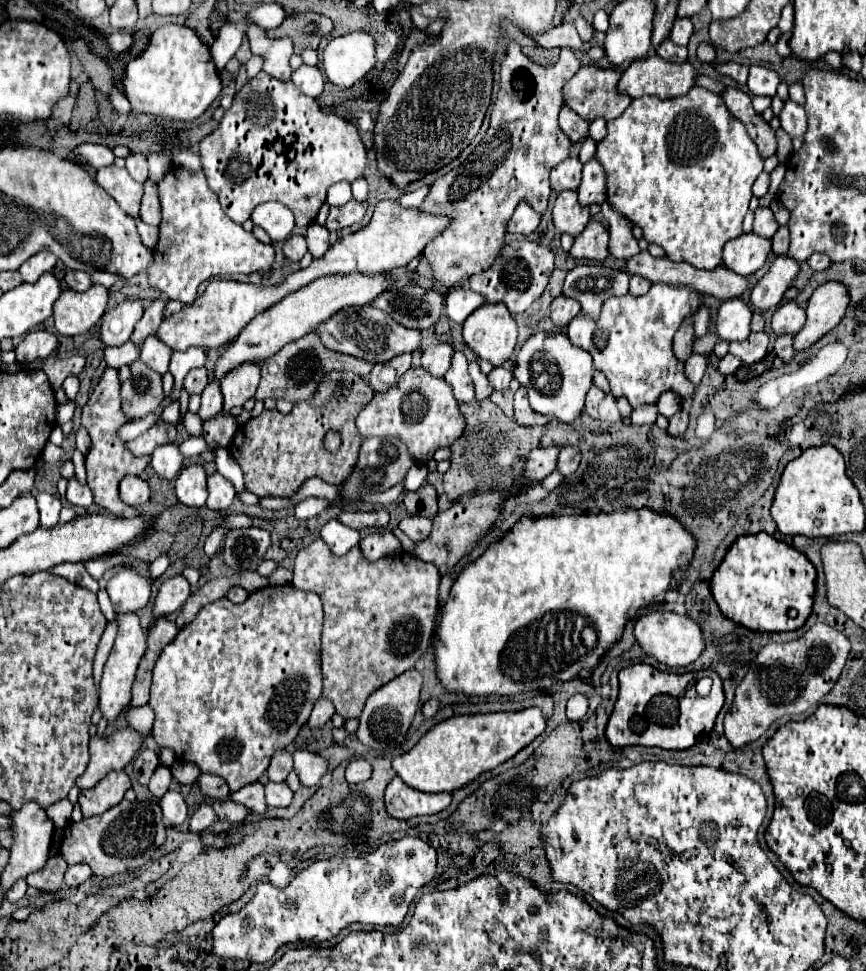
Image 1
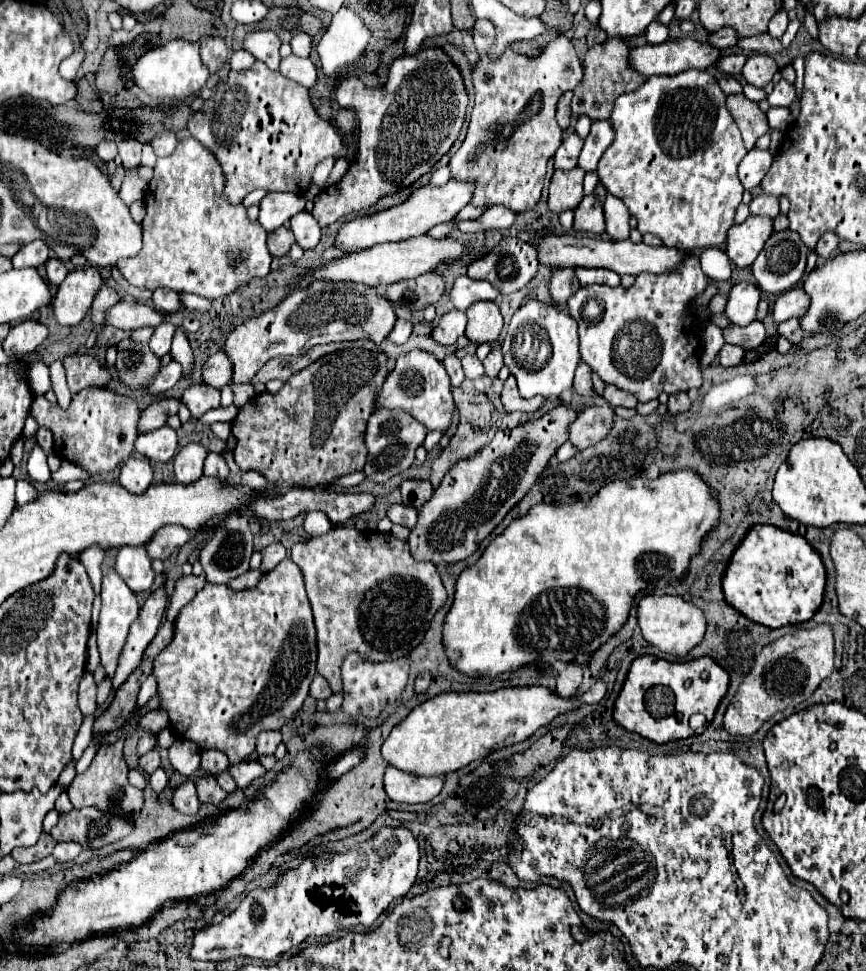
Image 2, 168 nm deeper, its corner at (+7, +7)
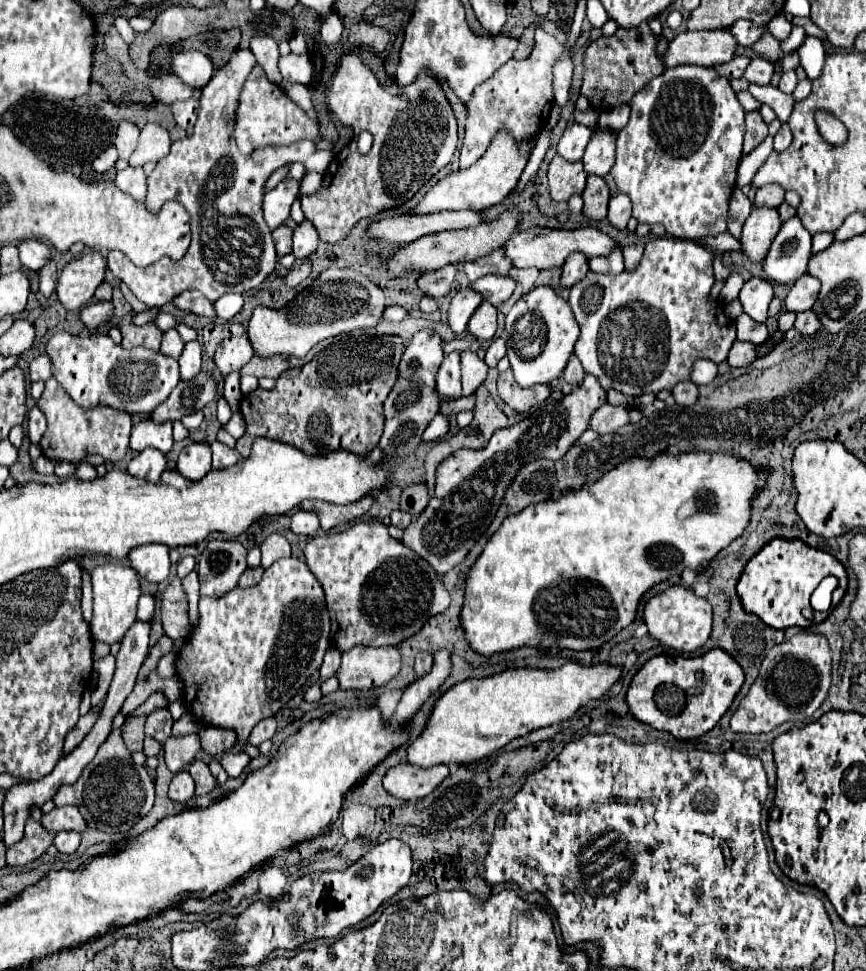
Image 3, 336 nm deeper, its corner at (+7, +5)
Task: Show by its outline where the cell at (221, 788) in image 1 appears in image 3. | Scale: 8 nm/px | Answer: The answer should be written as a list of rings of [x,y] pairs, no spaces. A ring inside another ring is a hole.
[[[199,729],[199,737],[201,737],[201,745],[203,751],[209,753],[211,757],[221,757],[223,753],[231,751],[235,745],[235,737],[233,733],[225,733],[223,729]]]

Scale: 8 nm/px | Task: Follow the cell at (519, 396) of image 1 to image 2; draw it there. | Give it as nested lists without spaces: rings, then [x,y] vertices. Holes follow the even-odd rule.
[[[509,375],[507,381],[503,383],[503,391],[501,391],[501,401],[505,405],[507,411],[523,411],[523,413],[533,413],[543,405],[543,397],[533,397],[533,399],[525,399],[519,395],[517,391],[517,383],[515,377]]]

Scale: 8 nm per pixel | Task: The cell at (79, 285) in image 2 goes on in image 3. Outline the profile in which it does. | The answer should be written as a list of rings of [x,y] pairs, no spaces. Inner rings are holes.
[[[83,251],[61,273],[57,281],[57,297],[65,311],[79,313],[93,301],[93,293],[105,275],[105,259],[101,251]]]

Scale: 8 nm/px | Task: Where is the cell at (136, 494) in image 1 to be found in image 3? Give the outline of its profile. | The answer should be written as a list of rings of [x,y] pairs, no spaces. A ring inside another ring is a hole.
[[[145,449],[145,453],[135,455],[127,467],[127,473],[131,477],[139,477],[151,483],[155,483],[163,471],[165,471],[165,455],[157,453],[157,449]]]

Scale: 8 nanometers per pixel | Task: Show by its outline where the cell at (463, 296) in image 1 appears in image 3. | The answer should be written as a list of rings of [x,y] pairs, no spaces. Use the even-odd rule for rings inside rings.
[[[485,275],[481,279],[477,279],[475,283],[469,285],[475,293],[479,293],[483,297],[483,301],[491,303],[491,305],[499,305],[505,299],[511,297],[513,289],[515,289],[515,279],[513,277],[497,277],[497,275]]]

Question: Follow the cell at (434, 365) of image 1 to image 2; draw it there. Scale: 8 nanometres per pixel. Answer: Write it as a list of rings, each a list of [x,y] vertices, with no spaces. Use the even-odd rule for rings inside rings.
[[[451,309],[449,313],[445,313],[439,321],[439,325],[433,329],[433,339],[441,345],[453,345],[463,333],[465,333],[465,325],[467,325],[467,315],[465,311],[457,311]]]

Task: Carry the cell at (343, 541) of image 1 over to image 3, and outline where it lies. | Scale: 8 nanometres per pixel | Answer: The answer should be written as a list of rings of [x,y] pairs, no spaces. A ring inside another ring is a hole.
[[[295,511],[291,517],[291,531],[295,535],[313,537],[319,533],[319,519],[313,511]]]

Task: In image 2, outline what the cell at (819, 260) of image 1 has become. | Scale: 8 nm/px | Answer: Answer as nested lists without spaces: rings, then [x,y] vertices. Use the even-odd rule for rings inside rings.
[[[827,231],[827,233],[819,239],[815,251],[819,253],[819,259],[825,261],[825,259],[829,259],[831,255],[835,255],[837,247],[839,247],[839,239],[837,239],[837,235],[833,235],[833,231]]]

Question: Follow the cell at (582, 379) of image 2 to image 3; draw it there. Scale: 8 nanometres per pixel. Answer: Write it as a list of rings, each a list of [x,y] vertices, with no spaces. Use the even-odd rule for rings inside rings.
[[[577,357],[569,359],[569,365],[565,367],[565,373],[563,373],[563,379],[565,379],[565,381],[567,381],[569,385],[577,387],[577,385],[581,385],[583,377],[585,377],[585,371],[583,371],[581,363],[577,361]]]

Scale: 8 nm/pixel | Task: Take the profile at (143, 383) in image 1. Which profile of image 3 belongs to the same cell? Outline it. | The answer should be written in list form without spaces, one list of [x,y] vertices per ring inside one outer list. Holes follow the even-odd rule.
[[[145,323],[141,327],[137,325],[125,325],[121,329],[123,333],[123,347],[125,349],[133,349],[133,347],[147,347],[151,351],[159,351],[159,343],[161,343],[161,331],[153,325],[153,323]]]

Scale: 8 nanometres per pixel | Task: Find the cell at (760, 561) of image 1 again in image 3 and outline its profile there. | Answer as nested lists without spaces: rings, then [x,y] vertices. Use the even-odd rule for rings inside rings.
[[[775,537],[755,553],[745,565],[737,583],[737,595],[747,613],[755,613],[765,625],[773,629],[787,627],[811,627],[821,623],[827,613],[819,613],[811,607],[809,597],[827,575],[835,575],[839,585],[847,585],[843,565],[829,553],[805,545],[801,539]]]

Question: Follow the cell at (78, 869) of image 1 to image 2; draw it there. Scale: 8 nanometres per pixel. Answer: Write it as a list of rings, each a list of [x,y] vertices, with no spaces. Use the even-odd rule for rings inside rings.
[[[65,841],[65,843],[57,843],[53,849],[53,855],[59,863],[69,863],[73,861],[77,855],[81,853],[81,845],[73,843],[73,841]]]

